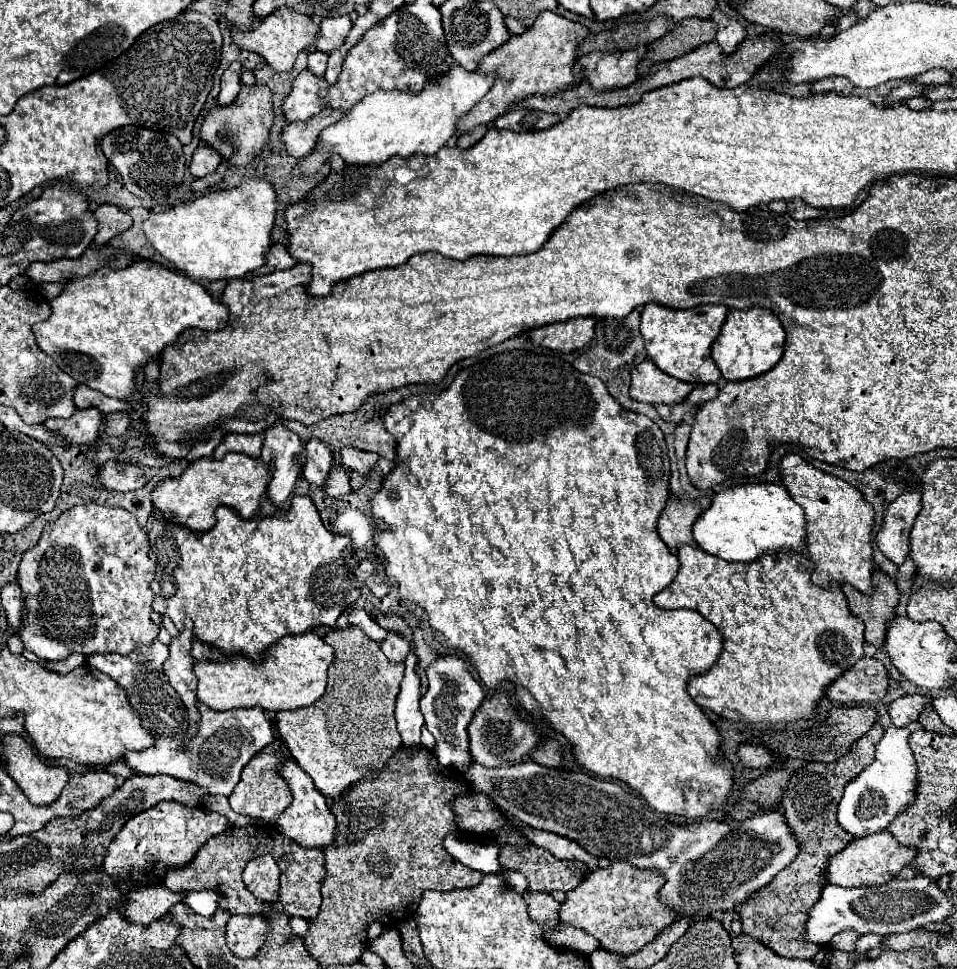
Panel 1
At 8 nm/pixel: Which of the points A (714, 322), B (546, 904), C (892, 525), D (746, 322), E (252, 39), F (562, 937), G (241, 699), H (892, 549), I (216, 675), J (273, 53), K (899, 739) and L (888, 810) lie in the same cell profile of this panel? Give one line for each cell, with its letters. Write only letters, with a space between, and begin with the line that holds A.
A
B
C H
D
E J
F
G I
K L

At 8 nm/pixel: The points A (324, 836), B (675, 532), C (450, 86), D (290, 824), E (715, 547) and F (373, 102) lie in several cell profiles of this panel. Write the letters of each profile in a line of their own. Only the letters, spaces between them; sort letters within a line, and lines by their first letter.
A D
B
C F
E

